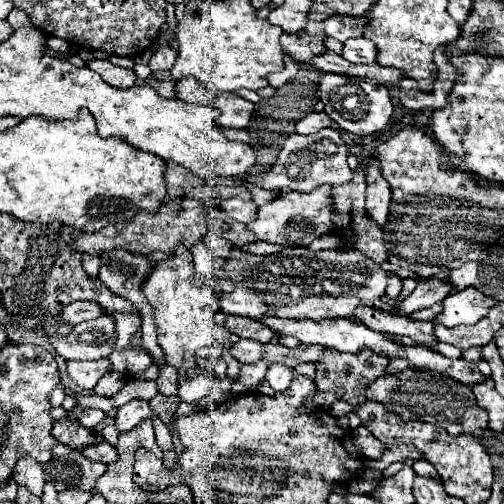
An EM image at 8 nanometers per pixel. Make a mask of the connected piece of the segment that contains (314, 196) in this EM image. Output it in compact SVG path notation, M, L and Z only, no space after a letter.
M320 187L318 191L310 191L310 193L294 191L264 203L256 213L256 219L248 223L248 229L254 231L254 235L260 241L268 241L280 247L308 247L316 237L322 235L322 231L326 231L326 227L330 227L332 211L334 205L332 205L330 187Z

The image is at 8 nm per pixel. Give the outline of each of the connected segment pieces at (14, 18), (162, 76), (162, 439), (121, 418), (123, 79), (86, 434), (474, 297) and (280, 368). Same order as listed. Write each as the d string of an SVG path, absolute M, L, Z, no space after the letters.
M12 9L8 15L8 23L12 25L12 29L20 29L20 27L34 27L30 17L26 13L22 13L20 9Z
M168 71L152 73L152 75L146 79L146 83L148 83L154 91L158 91L162 97L176 97L176 91L174 91L176 81L170 77Z
M154 419L156 423L156 439L158 439L158 443L162 443L162 451L170 451L172 449L172 435L170 435L170 431L168 431L168 427L160 421L160 419Z
M134 399L118 409L118 413L114 417L114 425L120 433L128 433L132 427L136 427L146 417L154 417L154 411L150 409L148 401Z
M96 59L96 61L90 61L88 67L92 71L96 71L108 85L112 87L118 87L118 89L130 89L134 87L134 81L136 81L136 75L132 69L124 69L124 67L116 67L112 65L108 59Z
M68 417L54 423L52 435L60 443L66 443L70 447L84 447L84 445L94 445L94 443L102 441L102 437L94 429L88 429L80 421L74 421Z
M466 287L462 291L452 291L442 301L442 313L434 317L434 323L442 323L446 327L456 325L474 325L478 319L482 319L490 307L496 303L496 299L490 299L482 295L474 287Z
M272 363L268 367L268 373L266 373L264 381L270 383L274 391L286 391L290 381L292 381L292 377L294 377L294 369L292 367L286 367L282 363Z

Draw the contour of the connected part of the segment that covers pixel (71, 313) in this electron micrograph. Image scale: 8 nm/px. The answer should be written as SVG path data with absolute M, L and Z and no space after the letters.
M74 301L74 303L68 303L66 307L62 307L62 313L60 313L60 319L62 323L74 327L82 321L90 321L90 319L96 319L102 315L102 307L98 303L90 303L90 301Z

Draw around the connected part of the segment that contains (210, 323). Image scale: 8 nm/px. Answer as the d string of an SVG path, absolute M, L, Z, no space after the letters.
M182 251L178 255L178 263L172 267L170 261L156 263L154 271L142 285L142 291L148 299L148 303L154 307L154 321L158 329L158 345L164 351L166 363L176 367L179 374L193 377L198 373L207 373L205 368L200 368L196 363L196 351L204 345L212 345L218 341L228 341L230 331L226 327L220 327L214 323L214 313L220 311L218 307L218 295L210 291L210 287L194 287L188 285L188 277L184 277L184 267L192 267L192 257Z

